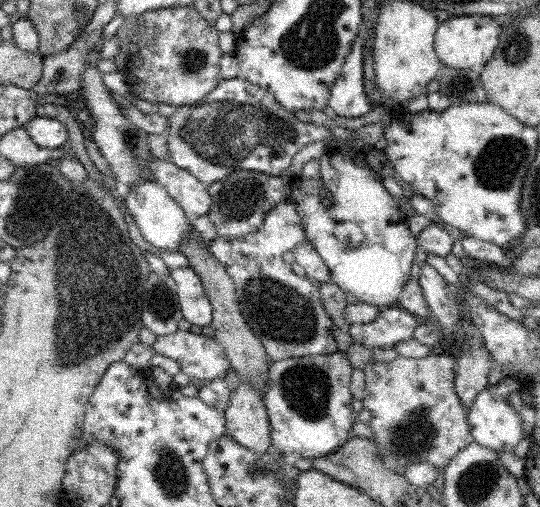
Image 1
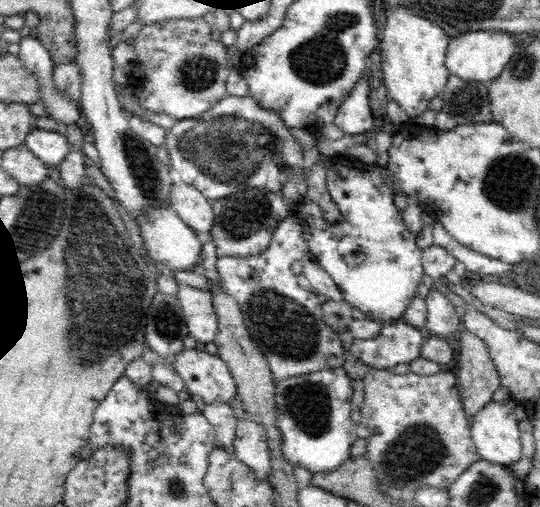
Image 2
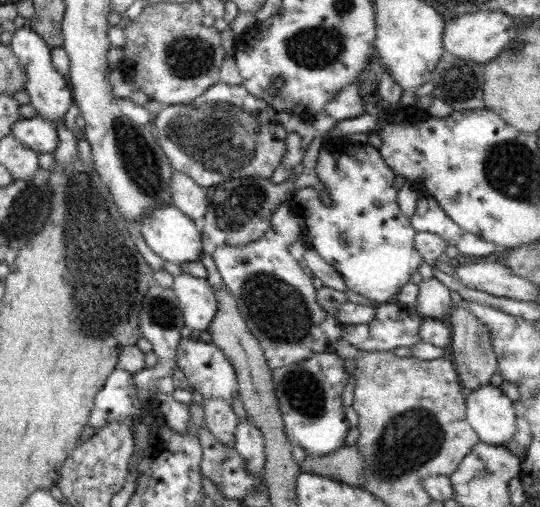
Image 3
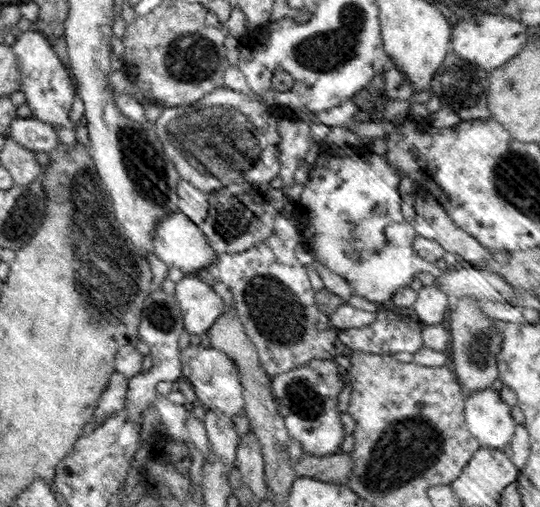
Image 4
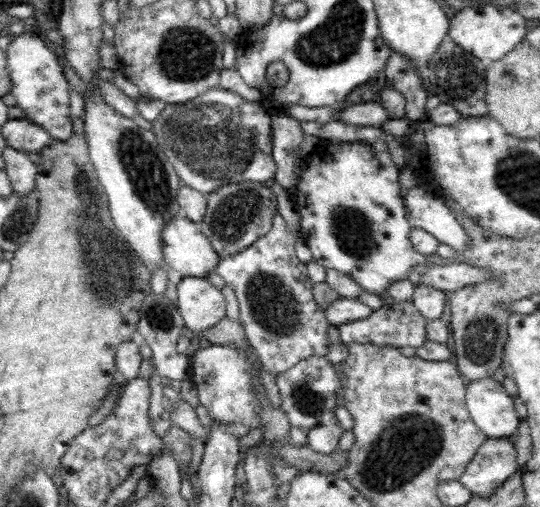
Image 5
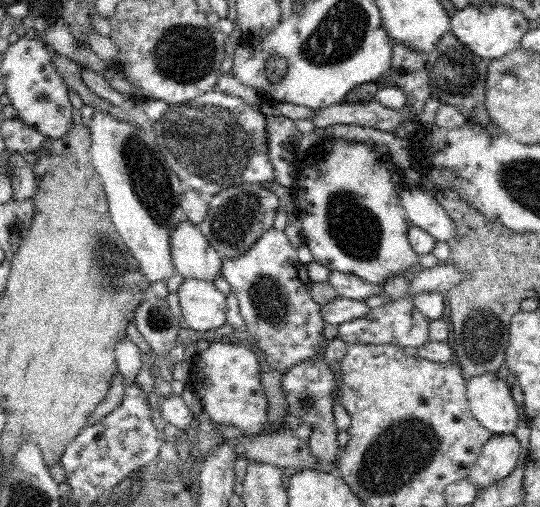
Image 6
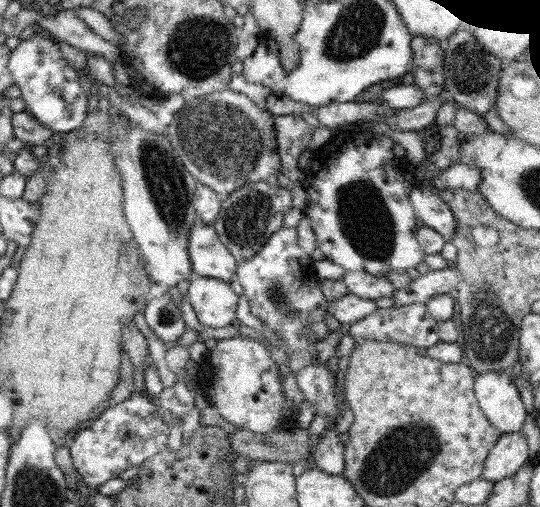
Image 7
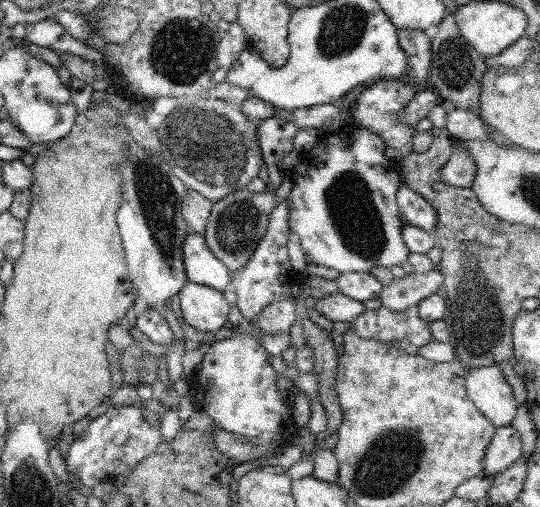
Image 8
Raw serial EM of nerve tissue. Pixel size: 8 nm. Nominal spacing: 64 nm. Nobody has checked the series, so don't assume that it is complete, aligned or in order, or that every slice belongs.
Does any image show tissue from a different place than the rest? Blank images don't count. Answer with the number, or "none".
none

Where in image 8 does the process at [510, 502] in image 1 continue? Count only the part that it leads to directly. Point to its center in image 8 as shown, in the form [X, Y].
[503, 449]

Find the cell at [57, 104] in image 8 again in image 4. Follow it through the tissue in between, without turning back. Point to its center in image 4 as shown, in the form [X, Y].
[48, 91]

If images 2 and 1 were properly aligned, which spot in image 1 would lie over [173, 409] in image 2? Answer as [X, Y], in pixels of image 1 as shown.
[169, 395]

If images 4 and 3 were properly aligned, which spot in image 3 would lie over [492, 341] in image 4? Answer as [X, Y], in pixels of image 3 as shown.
[492, 334]

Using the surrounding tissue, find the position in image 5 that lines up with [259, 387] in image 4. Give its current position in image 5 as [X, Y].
[260, 384]

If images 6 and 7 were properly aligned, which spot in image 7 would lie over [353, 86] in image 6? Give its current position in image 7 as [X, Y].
[367, 85]

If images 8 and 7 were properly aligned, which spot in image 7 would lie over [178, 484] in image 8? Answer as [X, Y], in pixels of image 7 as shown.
[184, 479]

